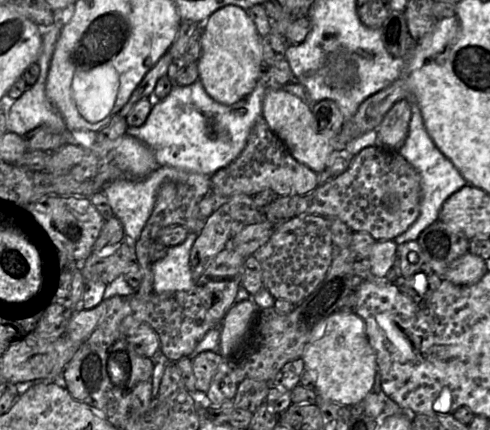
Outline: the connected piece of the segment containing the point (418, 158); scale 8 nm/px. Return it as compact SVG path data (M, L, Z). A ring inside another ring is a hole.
M411 103L412 117L409 123L407 138L403 146L398 150L419 173L421 179L421 205L417 220L394 241L399 246L408 241L417 240L419 235L436 222L443 203L455 192L467 185L459 171L435 146L425 129L421 110L416 103Z

